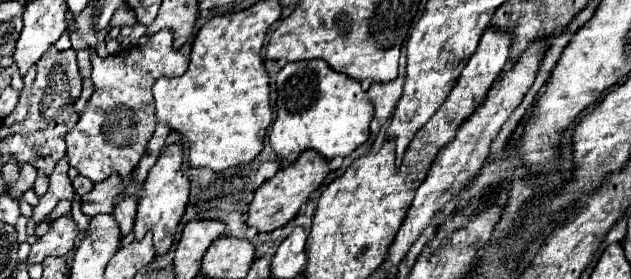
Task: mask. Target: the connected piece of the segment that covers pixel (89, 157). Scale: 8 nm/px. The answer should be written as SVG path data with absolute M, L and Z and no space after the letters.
M160 30L148 38L144 46L122 50L122 54L100 58L96 52L90 52L96 90L80 112L78 124L66 136L70 166L76 168L80 176L90 178L92 182L102 182L112 172L128 176L138 166L156 128L152 84L160 76L180 76L190 64L190 58L180 50L174 50L172 42L172 32Z

